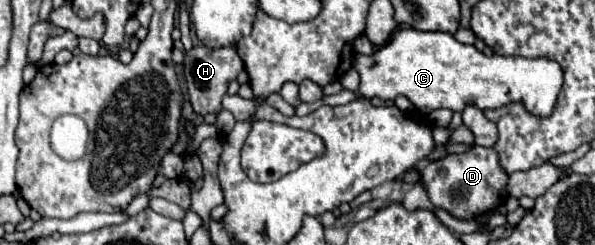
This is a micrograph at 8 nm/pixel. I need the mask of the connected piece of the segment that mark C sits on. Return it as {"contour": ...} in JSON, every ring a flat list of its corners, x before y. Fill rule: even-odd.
{"contour":[[409,27,397,29,389,41,373,51,373,55,355,55,353,61,355,71,361,77,359,93,365,99,395,99,397,95,405,95,419,111,431,113,435,109,451,109,463,111,467,105,475,105,479,109,497,109,513,101,523,101,527,111,533,115,549,115,553,111,555,99,563,85,563,71,551,59,525,59,525,57,501,57,501,55,483,55,473,45,459,43,451,33,425,33]]}

